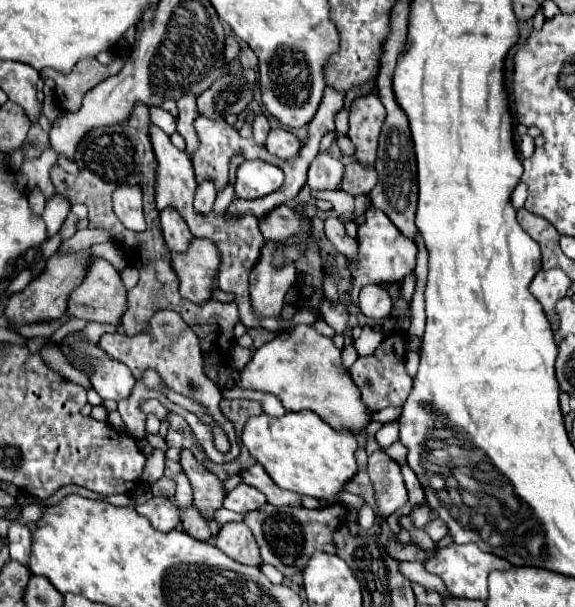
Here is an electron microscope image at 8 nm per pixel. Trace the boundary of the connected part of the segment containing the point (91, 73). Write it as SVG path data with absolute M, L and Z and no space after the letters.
M115 58L109 66L103 64L93 64L95 60L85 60L91 64L77 64L71 74L59 74L51 68L41 70L41 78L51 78L55 80L55 96L57 102L61 104L61 108L75 112L81 106L81 98L87 90L91 90L91 86L95 86L97 82L101 82L101 78L109 78L113 74L119 74L119 70L123 68L123 60Z

